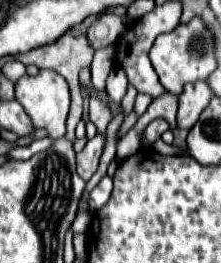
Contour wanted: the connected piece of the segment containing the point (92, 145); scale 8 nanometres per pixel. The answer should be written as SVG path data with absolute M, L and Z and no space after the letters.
M96 135L94 139L90 139L86 143L86 147L82 149L82 153L76 155L76 165L78 165L78 175L84 181L90 181L90 177L96 173L98 169L98 159L102 155L104 149L104 137Z

